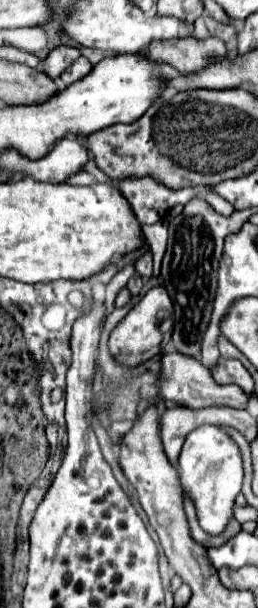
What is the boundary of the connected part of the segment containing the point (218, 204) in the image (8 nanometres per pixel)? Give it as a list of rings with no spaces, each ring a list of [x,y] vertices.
[[[208,192],[208,194],[204,196],[204,200],[206,200],[206,202],[210,202],[210,204],[212,204],[212,208],[214,208],[214,210],[218,210],[220,214],[224,214],[224,216],[230,216],[230,214],[234,212],[234,208],[232,208],[224,198],[218,198],[218,194],[214,194],[214,192]]]

